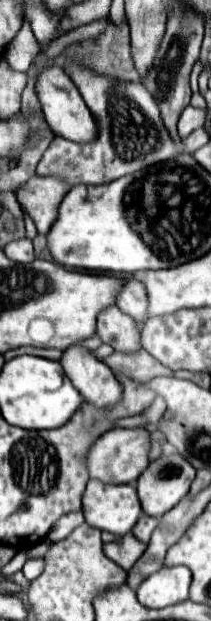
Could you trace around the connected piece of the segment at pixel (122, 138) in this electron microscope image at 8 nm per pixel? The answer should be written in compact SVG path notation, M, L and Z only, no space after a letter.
M70 65L68 73L80 89L80 95L84 97L88 109L96 117L100 139L86 145L72 143L68 139L54 139L46 149L42 161L38 163L38 175L58 175L72 185L100 185L178 155L178 147L170 139L160 119L158 105L152 95L142 87L142 83L110 81L106 77L90 73L88 69L80 69L78 65Z

